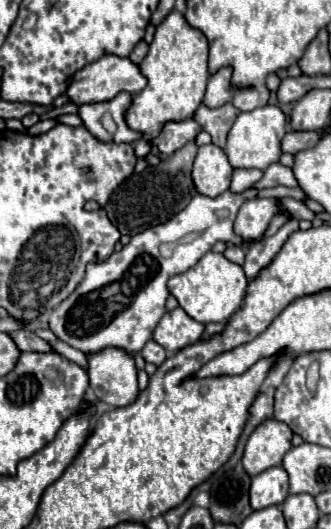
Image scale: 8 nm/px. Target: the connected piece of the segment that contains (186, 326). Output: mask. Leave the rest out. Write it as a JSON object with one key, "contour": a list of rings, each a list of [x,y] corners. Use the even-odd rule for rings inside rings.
{"contour":[[[182,308],[166,312],[154,330],[154,340],[166,352],[178,352],[180,348],[200,340],[204,324],[192,320]]]}

